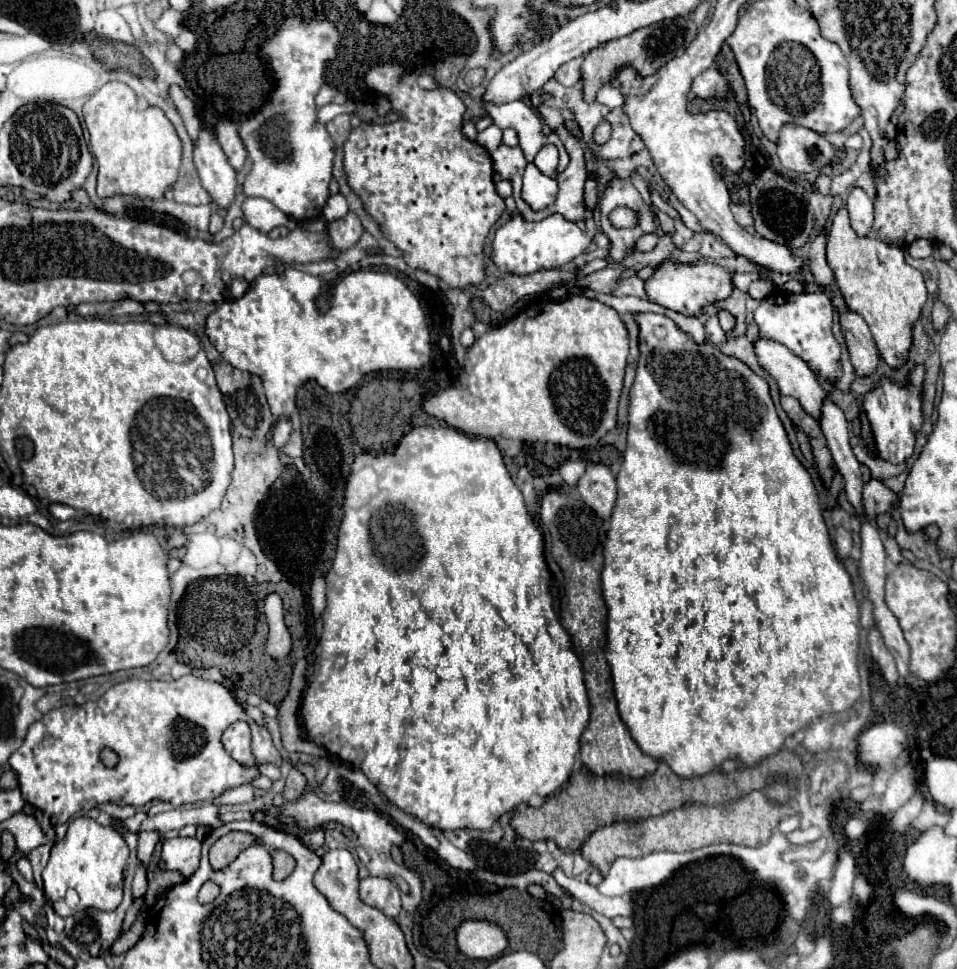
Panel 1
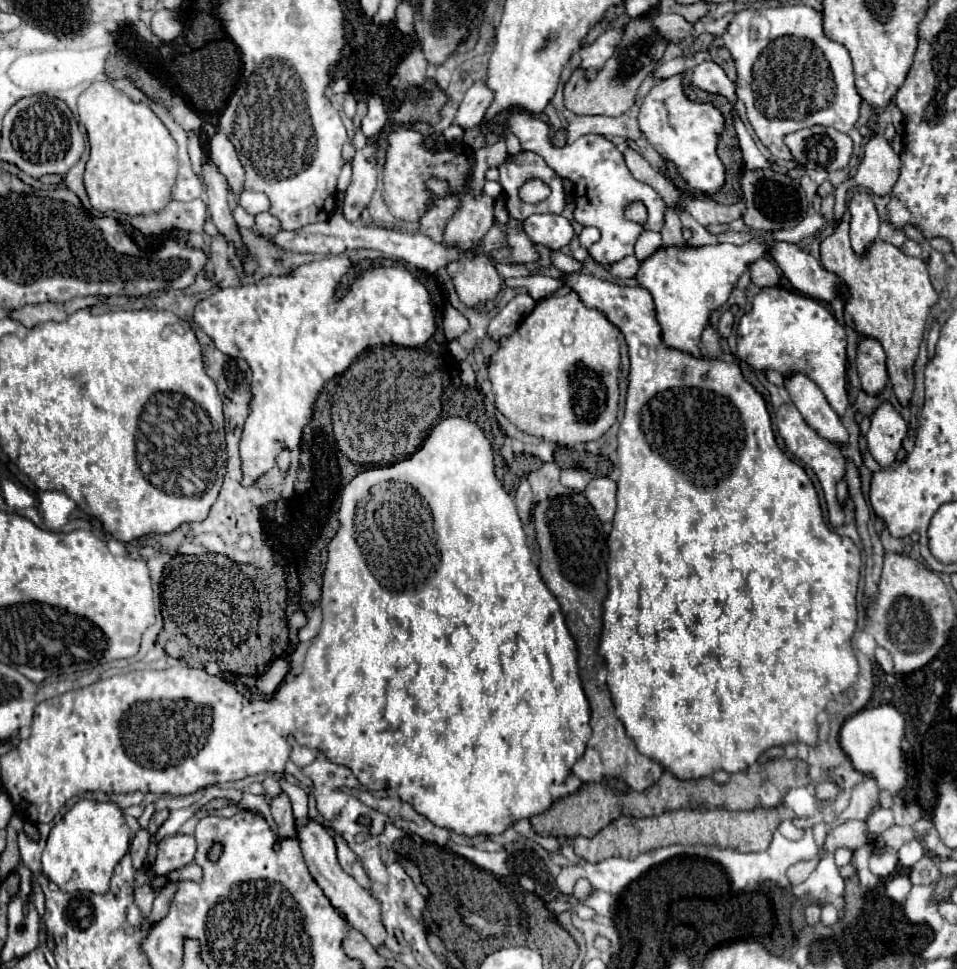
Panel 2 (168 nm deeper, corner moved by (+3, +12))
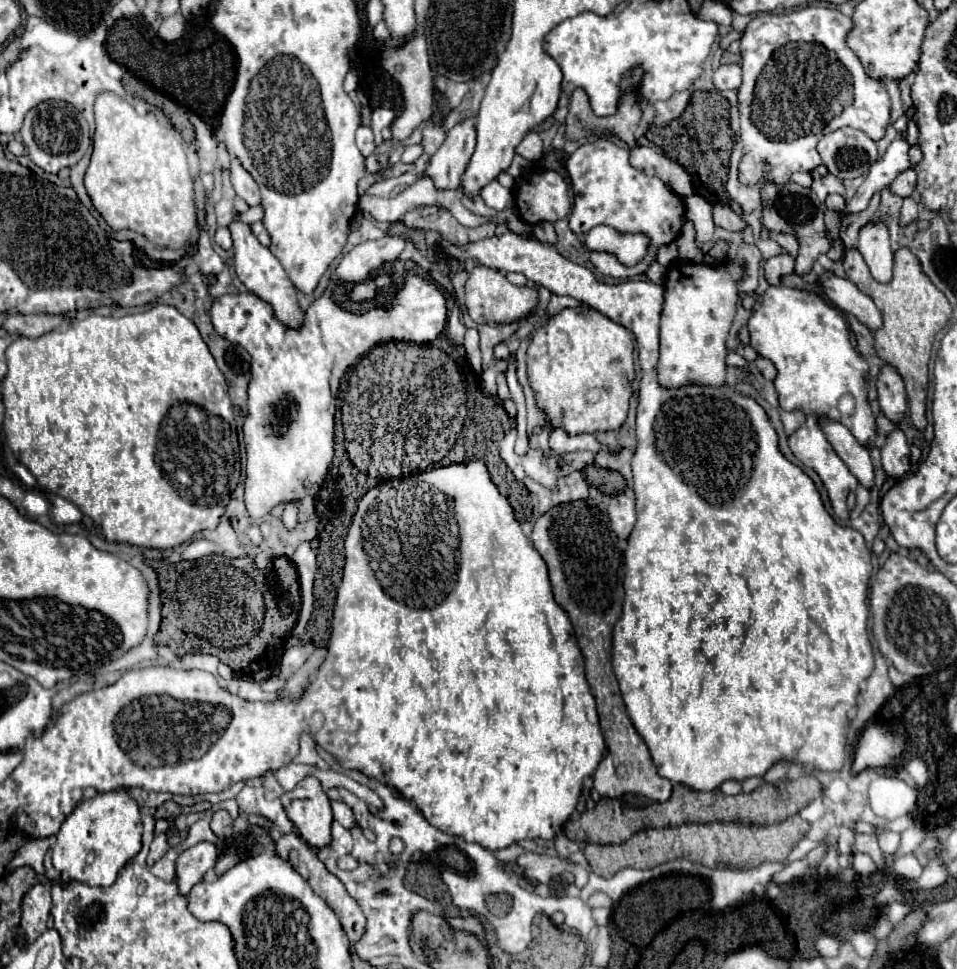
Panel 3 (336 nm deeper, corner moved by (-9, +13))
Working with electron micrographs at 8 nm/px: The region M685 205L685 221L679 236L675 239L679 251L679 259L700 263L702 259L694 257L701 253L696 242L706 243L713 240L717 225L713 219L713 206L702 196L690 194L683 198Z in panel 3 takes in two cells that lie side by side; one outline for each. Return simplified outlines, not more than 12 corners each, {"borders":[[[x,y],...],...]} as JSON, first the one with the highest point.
{"borders":[[[696,194],[683,198],[695,240],[713,240],[713,206]],[[685,219],[675,239],[679,259],[700,263],[694,224]]]}

